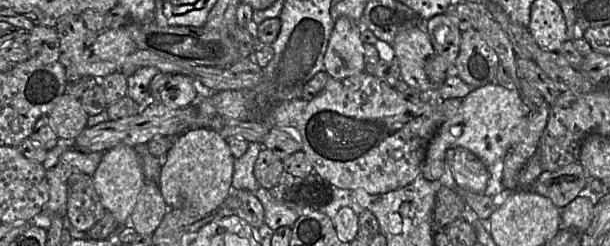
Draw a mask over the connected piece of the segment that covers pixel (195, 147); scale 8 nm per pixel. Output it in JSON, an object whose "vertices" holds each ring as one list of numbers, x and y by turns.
{"vertices":[[192,128,174,138,173,144,161,158,159,188,168,209,195,211,207,216,224,203,232,189,234,161,227,141,218,132,210,128]]}

